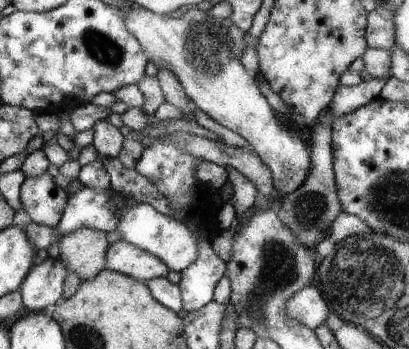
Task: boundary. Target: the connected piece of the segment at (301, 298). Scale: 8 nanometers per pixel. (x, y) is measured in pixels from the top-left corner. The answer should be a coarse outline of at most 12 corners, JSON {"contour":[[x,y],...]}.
{"contour":[[318,286],[297,291],[288,314],[316,329],[331,314]]}

